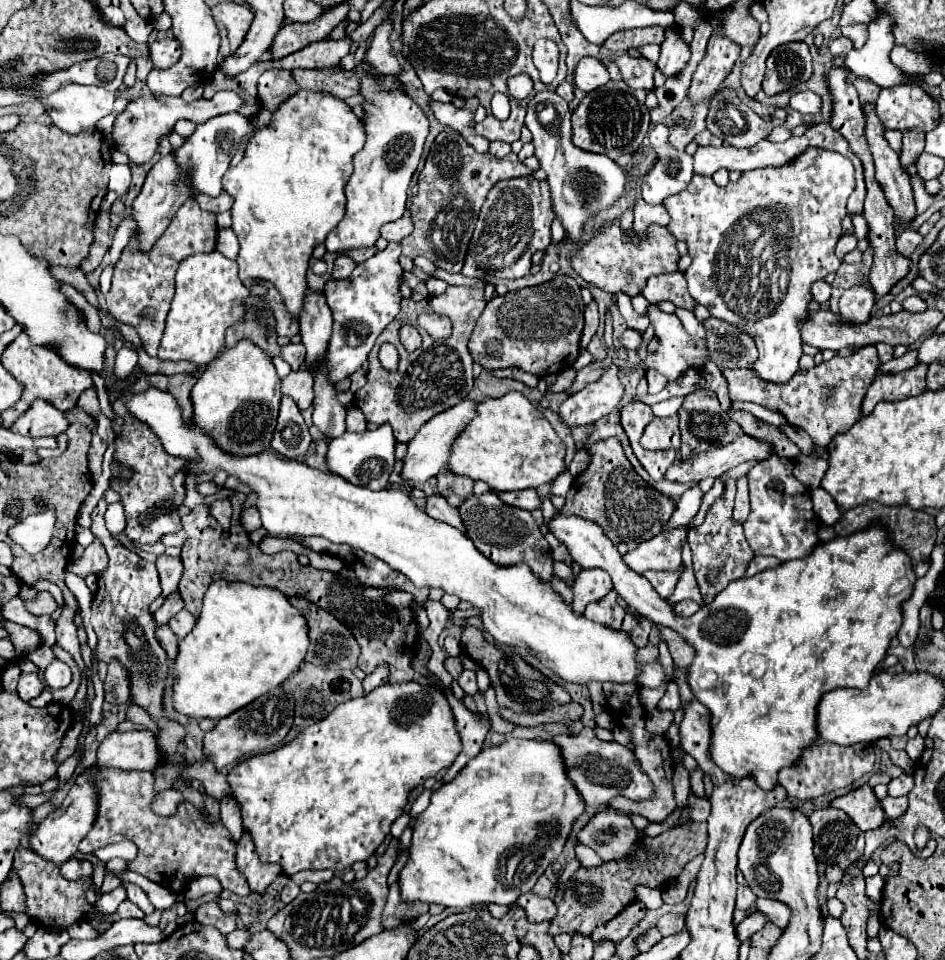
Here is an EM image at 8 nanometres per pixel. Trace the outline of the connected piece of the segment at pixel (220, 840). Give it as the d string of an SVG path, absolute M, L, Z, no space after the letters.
M103 765L93 767L97 775L93 777L93 787L97 791L97 817L93 829L85 837L85 843L79 843L81 853L91 853L93 849L119 843L129 839L137 845L139 853L135 861L127 863L129 871L135 871L149 881L169 889L179 895L187 889L187 883L193 877L211 875L219 879L221 887L235 895L249 895L249 885L241 879L241 873L235 869L235 843L229 837L229 831L223 823L205 823L199 809L183 801L177 807L175 815L159 817L153 813L151 803L155 799L155 775L147 771L121 771Z

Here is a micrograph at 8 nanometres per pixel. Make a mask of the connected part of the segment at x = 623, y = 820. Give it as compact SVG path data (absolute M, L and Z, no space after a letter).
M599 809L579 831L577 839L591 847L603 861L609 861L625 857L639 841L635 835L639 833L625 813Z

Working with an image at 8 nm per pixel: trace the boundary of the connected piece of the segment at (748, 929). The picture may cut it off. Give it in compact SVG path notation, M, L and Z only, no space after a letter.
M751 913L751 915L747 915L747 917L737 925L737 929L735 929L737 939L739 939L741 943L745 943L753 933L757 933L757 931L763 927L765 921L767 921L767 919L765 919L763 915L759 915L759 913Z

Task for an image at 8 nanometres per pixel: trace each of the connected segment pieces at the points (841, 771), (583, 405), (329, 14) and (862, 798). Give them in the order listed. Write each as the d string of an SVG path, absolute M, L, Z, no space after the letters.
M819 741L813 747L805 749L801 761L795 767L781 769L779 783L787 789L789 797L807 801L807 799L815 799L819 795L851 785L855 779L869 773L873 765L875 765L875 753L871 743L857 743L857 747L837 747L835 743Z
M605 367L601 379L585 387L585 391L567 397L557 413L561 417L561 423L573 429L609 415L611 409L619 405L621 397L623 387L619 383L617 373L611 373L611 367Z
M343 3L341 7L331 7L325 11L325 15L321 15L321 19L313 21L313 23L287 23L285 27L281 27L281 31L277 33L273 45L271 45L271 59L283 59L285 55L291 55L315 41L327 39L329 33L345 19L349 7L347 3Z
M863 785L855 791L849 791L847 795L833 799L829 805L835 809L841 807L861 831L877 829L885 821L885 813L883 813L883 809L881 809L881 805L869 785Z

